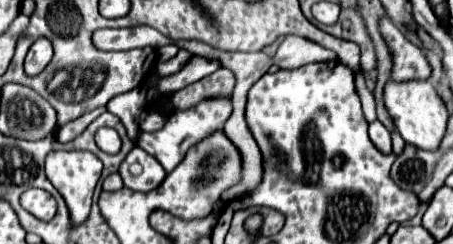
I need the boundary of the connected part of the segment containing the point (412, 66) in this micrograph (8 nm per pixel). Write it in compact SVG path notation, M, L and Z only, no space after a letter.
M382 17L378 21L380 35L384 37L388 51L392 55L392 79L394 81L412 81L412 79L428 79L430 77L430 65L426 61L426 55L420 47L410 43L400 29L388 19Z

